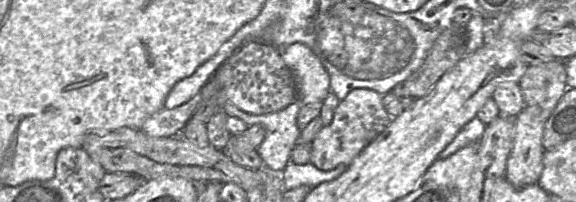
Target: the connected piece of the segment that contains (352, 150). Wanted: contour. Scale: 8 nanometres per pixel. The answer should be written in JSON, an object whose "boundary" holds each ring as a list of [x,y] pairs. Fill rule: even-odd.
{"boundary":[[[352,90],[339,102],[332,122],[323,126],[312,140],[310,163],[322,171],[330,171],[339,165],[349,166],[392,122],[393,118],[385,110],[382,101],[383,96],[374,90]]]}

